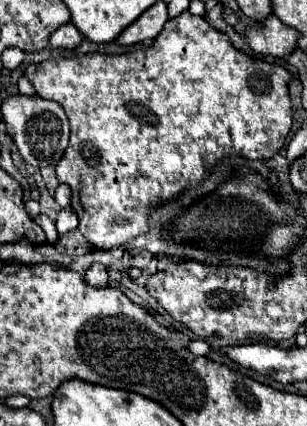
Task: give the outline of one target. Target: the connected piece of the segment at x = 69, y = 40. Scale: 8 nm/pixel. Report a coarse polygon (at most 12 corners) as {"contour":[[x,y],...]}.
{"contour":[[75,25],[59,27],[51,37],[51,47],[75,49],[83,41]]}

